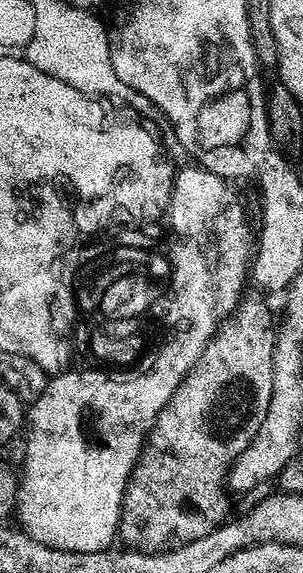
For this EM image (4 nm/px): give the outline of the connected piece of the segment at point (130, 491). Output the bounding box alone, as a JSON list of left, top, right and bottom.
[118,300,276,553]

